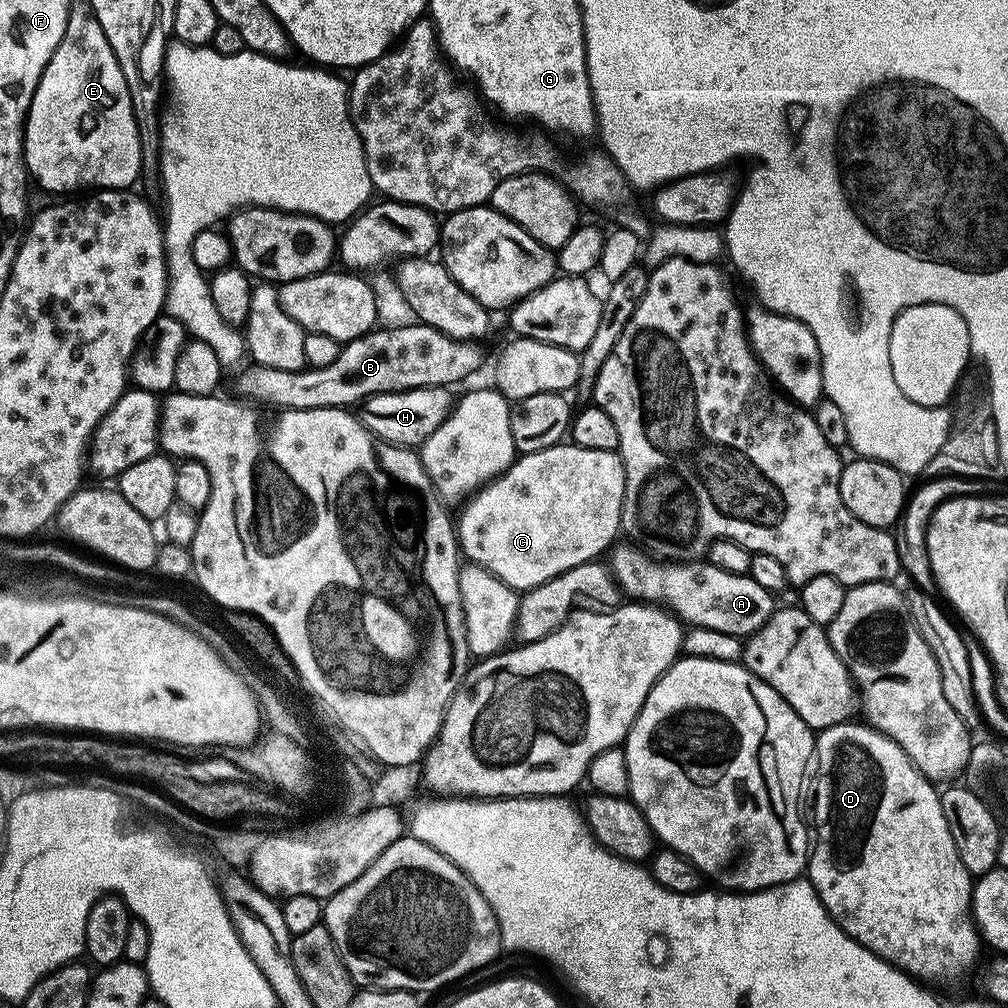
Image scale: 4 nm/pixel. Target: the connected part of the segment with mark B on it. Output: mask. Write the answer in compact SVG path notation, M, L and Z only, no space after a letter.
M415 322L401 328L377 327L364 336L347 341L341 347L338 358L330 362L330 366L302 370L274 370L261 364L253 363L240 378L240 388L245 397L271 406L277 410L293 408L294 410L310 410L311 408L348 408L377 396L383 392L405 392L415 388L442 388L453 386L459 380L467 378L471 372L480 368L480 354L477 345L472 342L454 340L437 329L421 322Z

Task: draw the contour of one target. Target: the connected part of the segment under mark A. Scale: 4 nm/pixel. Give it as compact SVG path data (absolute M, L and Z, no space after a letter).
M632 552L629 556L620 556L616 560L616 564L614 563L614 575L623 591L625 593L628 592L629 597L635 598L640 602L651 602L657 606L663 606L669 610L671 610L685 625L695 626L697 628L709 628L710 630L722 631L723 634L734 635L739 638L747 638L755 634L765 623L767 623L768 619L771 618L773 612L776 611L778 604L777 601L774 602L773 593L766 591L762 586L758 586L758 582L754 582L750 575L741 574L738 572L727 572L726 570L722 570L718 566L714 566L711 562L703 562L704 564L692 564L696 562L684 562L679 566L668 566L672 568L655 568L654 565L651 564L650 561L647 560L644 556L639 556L638 553Z

